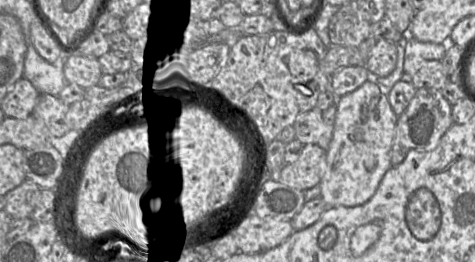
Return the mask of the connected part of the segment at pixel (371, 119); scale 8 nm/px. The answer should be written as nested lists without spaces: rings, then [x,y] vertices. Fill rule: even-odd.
[[[367,80],[356,90],[337,97],[332,138],[326,149],[325,167],[319,183],[321,198],[327,206],[355,207],[366,203],[391,167],[398,116],[388,101],[388,91]]]

